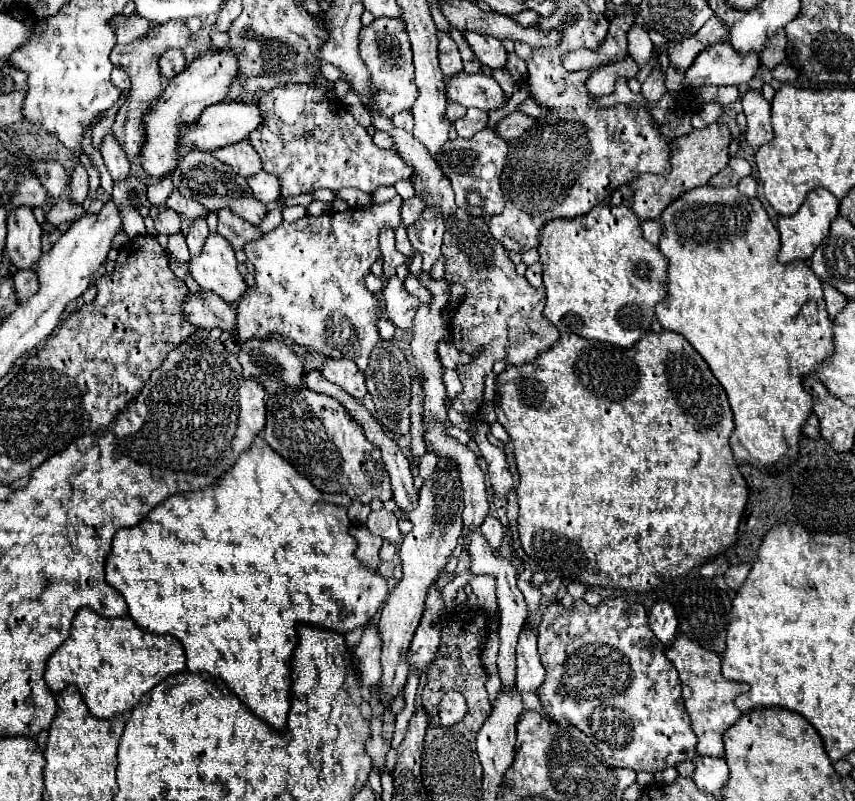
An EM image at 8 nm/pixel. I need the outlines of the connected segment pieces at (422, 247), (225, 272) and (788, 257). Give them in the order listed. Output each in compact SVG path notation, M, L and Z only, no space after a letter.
M439 206L427 208L421 218L407 228L411 246L423 256L423 272L429 272L435 260L441 256L443 242L443 218Z
M209 234L203 252L191 258L189 268L193 280L203 290L211 290L231 304L239 302L249 288L237 270L237 258L231 244L219 234Z
M819 188L819 190L811 192L811 196L807 196L807 200L803 202L803 206L799 208L797 214L779 216L779 220L777 220L777 228L781 234L779 262L789 264L793 260L809 260L813 256L813 252L817 250L817 246L821 244L821 240L829 234L829 224L835 220L837 214L839 214L839 200L835 196L831 196L831 192L827 192L825 188Z

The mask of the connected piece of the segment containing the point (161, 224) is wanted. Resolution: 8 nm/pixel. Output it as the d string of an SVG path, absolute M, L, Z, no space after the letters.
M167 208L165 212L161 212L161 214L157 216L155 228L157 228L159 234L163 234L163 236L179 234L179 232L181 232L181 216L175 214L175 210Z

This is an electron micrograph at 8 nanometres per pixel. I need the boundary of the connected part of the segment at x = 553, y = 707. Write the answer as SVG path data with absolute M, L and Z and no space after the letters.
M613 598L603 600L599 606L589 606L577 600L575 610L569 612L559 602L553 602L547 606L539 626L539 656L547 670L545 682L537 690L545 714L559 726L575 726L591 736L607 764L655 774L667 766L693 760L697 738L683 704L681 680L665 656L665 644L651 632L641 604Z

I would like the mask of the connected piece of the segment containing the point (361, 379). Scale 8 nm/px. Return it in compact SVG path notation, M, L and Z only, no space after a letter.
M337 358L337 360L327 360L321 368L321 374L333 382L339 384L347 394L351 394L355 400L363 400L367 396L367 386L365 386L365 374L359 372L359 368L347 360L347 358Z

